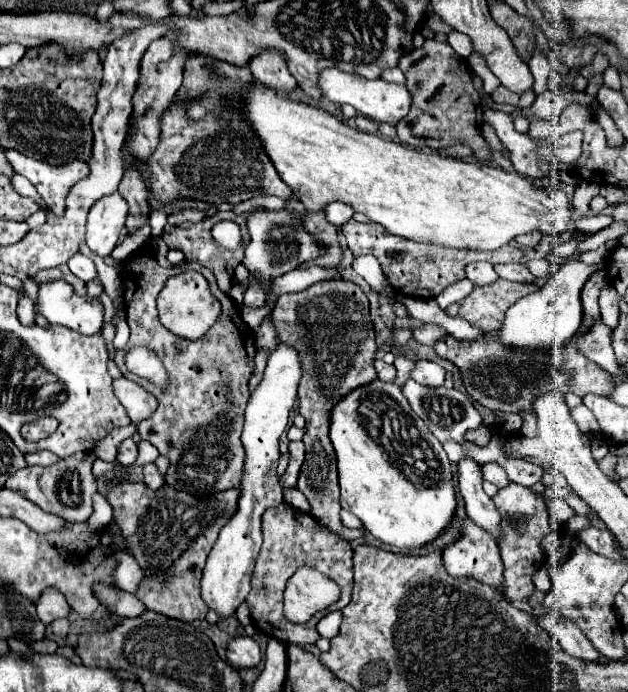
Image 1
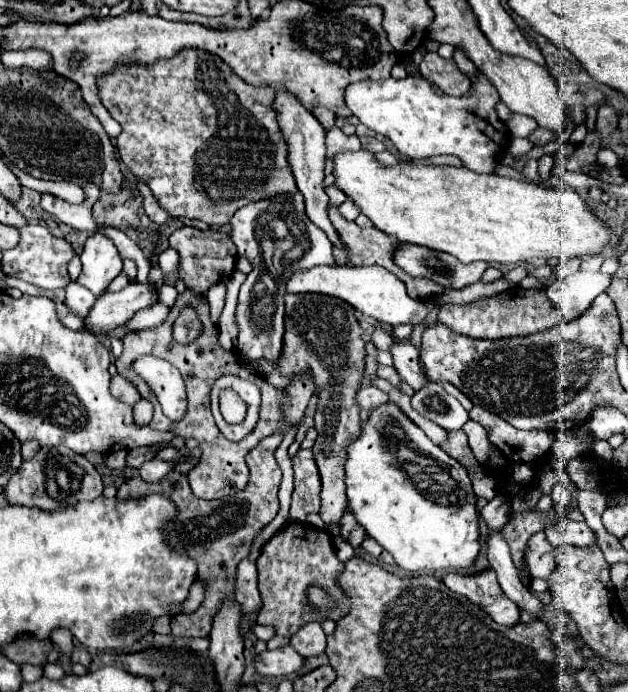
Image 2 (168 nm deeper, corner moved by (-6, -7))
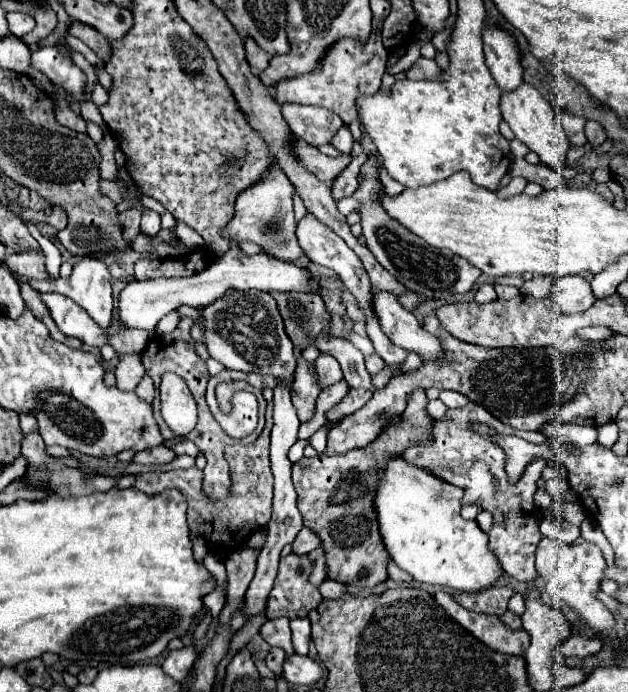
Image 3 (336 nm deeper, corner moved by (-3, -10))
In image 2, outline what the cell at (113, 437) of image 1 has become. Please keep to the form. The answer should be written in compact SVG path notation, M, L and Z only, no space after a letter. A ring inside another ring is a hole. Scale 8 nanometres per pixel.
M139 400L133 408L133 414L135 414L135 422L137 424L149 424L151 422L151 416L153 416L153 406L151 402L147 400Z

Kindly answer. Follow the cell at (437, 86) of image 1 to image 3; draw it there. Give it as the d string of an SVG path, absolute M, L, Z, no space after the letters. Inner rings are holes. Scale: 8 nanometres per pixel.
M418 57L414 65L406 71L408 79L436 79L438 75L440 75L438 65L434 63L434 59L426 59L426 57Z

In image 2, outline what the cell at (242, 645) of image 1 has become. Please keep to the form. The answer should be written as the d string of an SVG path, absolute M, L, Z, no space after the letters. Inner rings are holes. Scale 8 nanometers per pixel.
M291 646L265 650L255 656L255 670L261 676L287 676L299 670L301 666L303 658Z

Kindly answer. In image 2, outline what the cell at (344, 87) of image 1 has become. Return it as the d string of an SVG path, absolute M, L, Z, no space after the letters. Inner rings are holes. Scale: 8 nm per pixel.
M477 74L471 94L463 98L441 96L415 76L405 80L361 80L345 88L345 104L353 116L369 130L387 136L403 156L421 160L435 154L451 154L461 158L465 168L479 174L495 170L497 158L505 152L511 138L505 122L495 114L497 102L499 94L483 74Z

